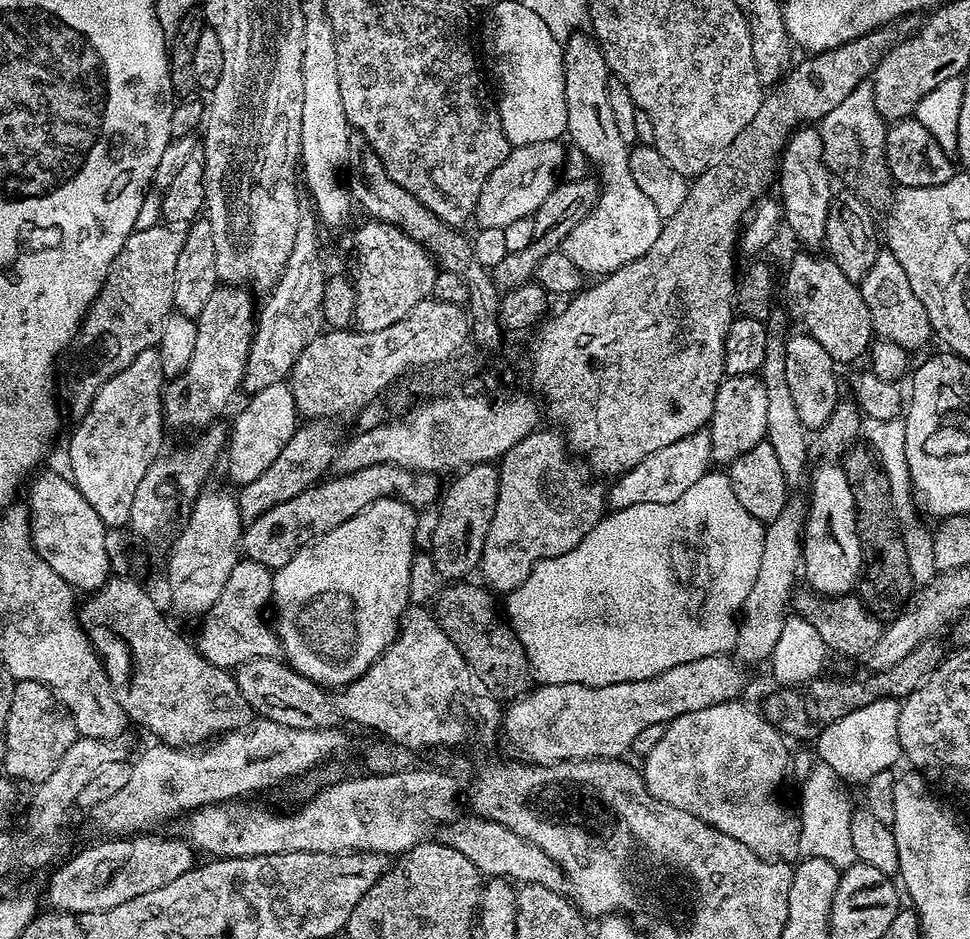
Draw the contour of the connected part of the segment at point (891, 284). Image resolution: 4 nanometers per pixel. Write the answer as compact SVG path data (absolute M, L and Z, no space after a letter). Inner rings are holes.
M882 250L878 258L874 258L874 266L866 270L866 278L858 282L862 302L866 302L866 310L870 310L872 331L879 339L898 342L898 346L909 350L920 348L934 333L930 326L930 318L926 318L926 306L918 302L910 282L906 279L906 270L902 270L898 258L887 250Z

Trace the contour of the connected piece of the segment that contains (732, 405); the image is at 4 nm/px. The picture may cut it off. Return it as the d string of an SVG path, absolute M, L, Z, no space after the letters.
M759 375L728 376L720 384L714 398L714 414L710 421L712 437L712 459L717 465L727 466L734 458L746 454L753 446L765 443L766 430L766 390Z

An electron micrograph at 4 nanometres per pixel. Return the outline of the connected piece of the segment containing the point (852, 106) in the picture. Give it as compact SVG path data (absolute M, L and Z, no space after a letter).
M865 82L850 90L850 94L842 102L838 102L834 110L830 110L830 114L818 121L818 127L824 147L824 161L833 177L844 176L848 183L845 185L849 189L880 199L887 192L888 184L890 185L888 165L884 163L889 125L878 114L878 106L874 106L871 83Z

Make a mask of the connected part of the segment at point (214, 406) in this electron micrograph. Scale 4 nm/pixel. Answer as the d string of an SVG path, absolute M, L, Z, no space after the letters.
M218 286L214 294L210 294L206 306L202 306L202 314L195 317L194 354L186 370L167 381L162 397L164 422L169 429L203 430L217 423L232 395L241 391L254 331L252 296L244 290L240 286Z

